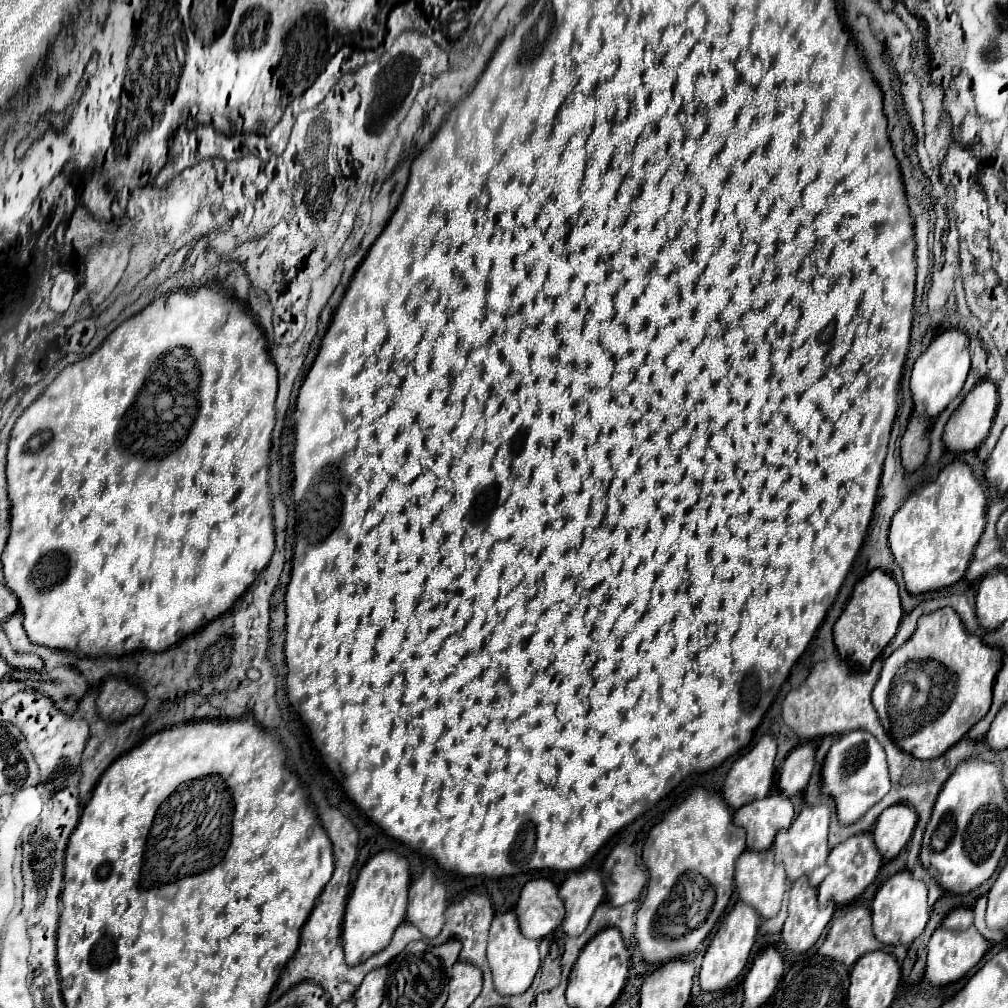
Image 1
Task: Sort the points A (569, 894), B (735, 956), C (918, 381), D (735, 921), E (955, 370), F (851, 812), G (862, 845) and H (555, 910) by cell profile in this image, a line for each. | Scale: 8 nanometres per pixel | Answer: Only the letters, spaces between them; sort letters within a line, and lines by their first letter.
A
B D
C E
F
G
H

